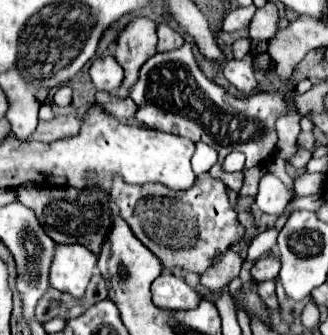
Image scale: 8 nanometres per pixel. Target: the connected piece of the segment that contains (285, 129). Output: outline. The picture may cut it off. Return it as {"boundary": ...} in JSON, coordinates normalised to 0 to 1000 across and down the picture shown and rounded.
{"boundary":[[[902,328],[872,334],[841,358],[848,400],[848,466],[860,478],[884,472],[902,454],[902,412],[915,400],[915,340]]]}

